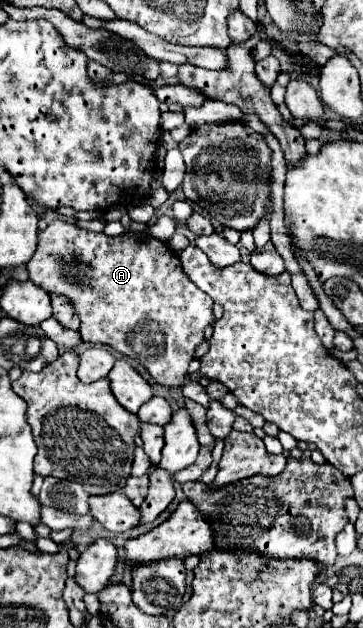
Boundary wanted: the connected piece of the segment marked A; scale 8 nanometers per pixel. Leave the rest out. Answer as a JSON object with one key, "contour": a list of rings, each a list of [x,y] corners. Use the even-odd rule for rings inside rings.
{"contour":[[[52,221],[38,233],[38,247],[28,261],[30,281],[48,293],[72,299],[80,315],[80,335],[86,343],[110,345],[122,355],[146,367],[150,377],[164,387],[182,387],[188,381],[188,365],[194,349],[204,341],[204,329],[214,323],[212,299],[202,293],[184,273],[168,245],[148,233],[124,233],[108,237],[78,229],[68,221]]]}

